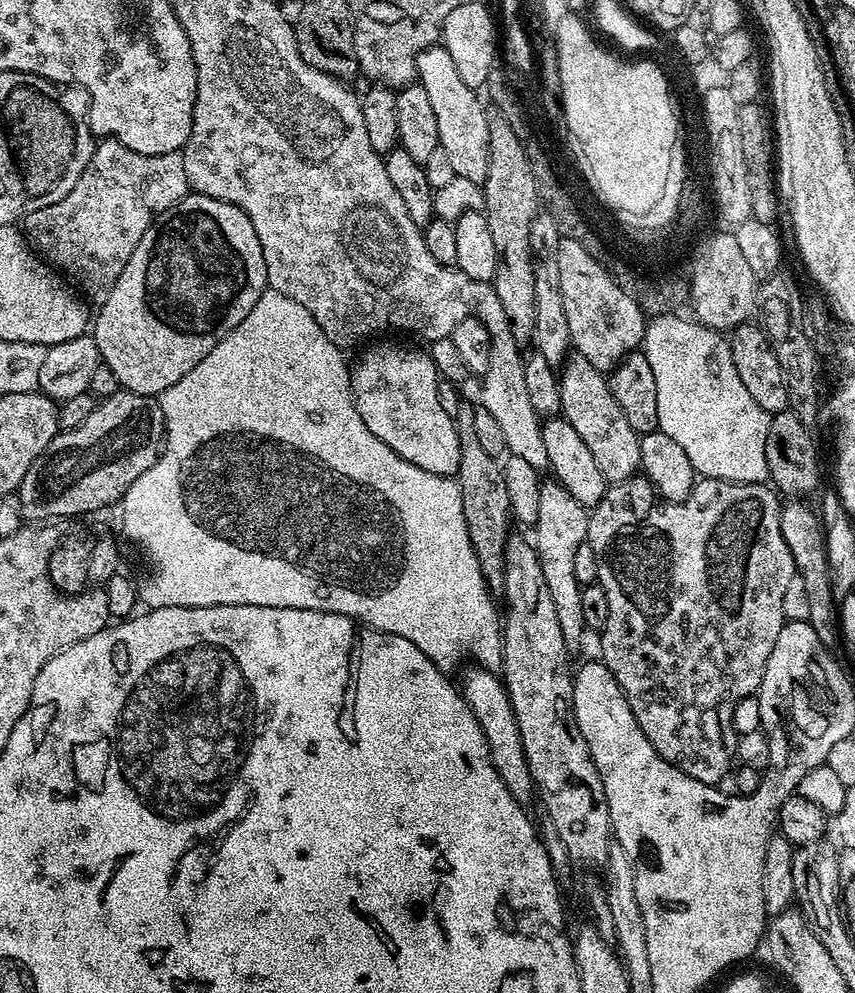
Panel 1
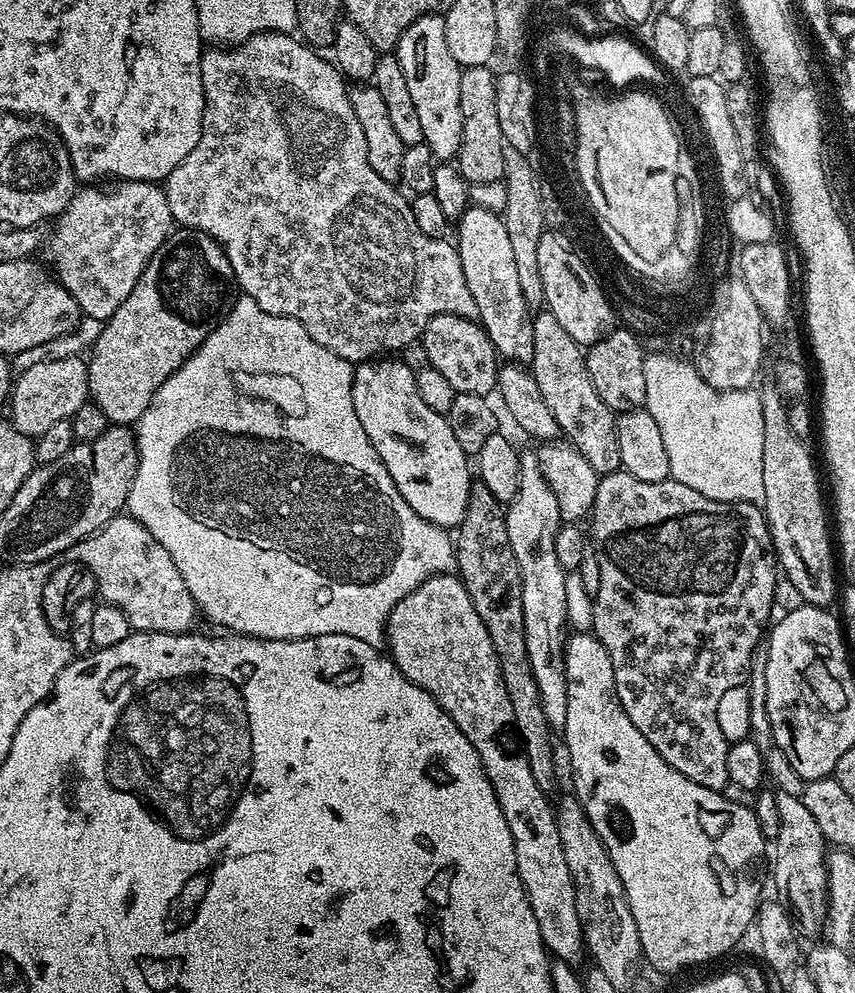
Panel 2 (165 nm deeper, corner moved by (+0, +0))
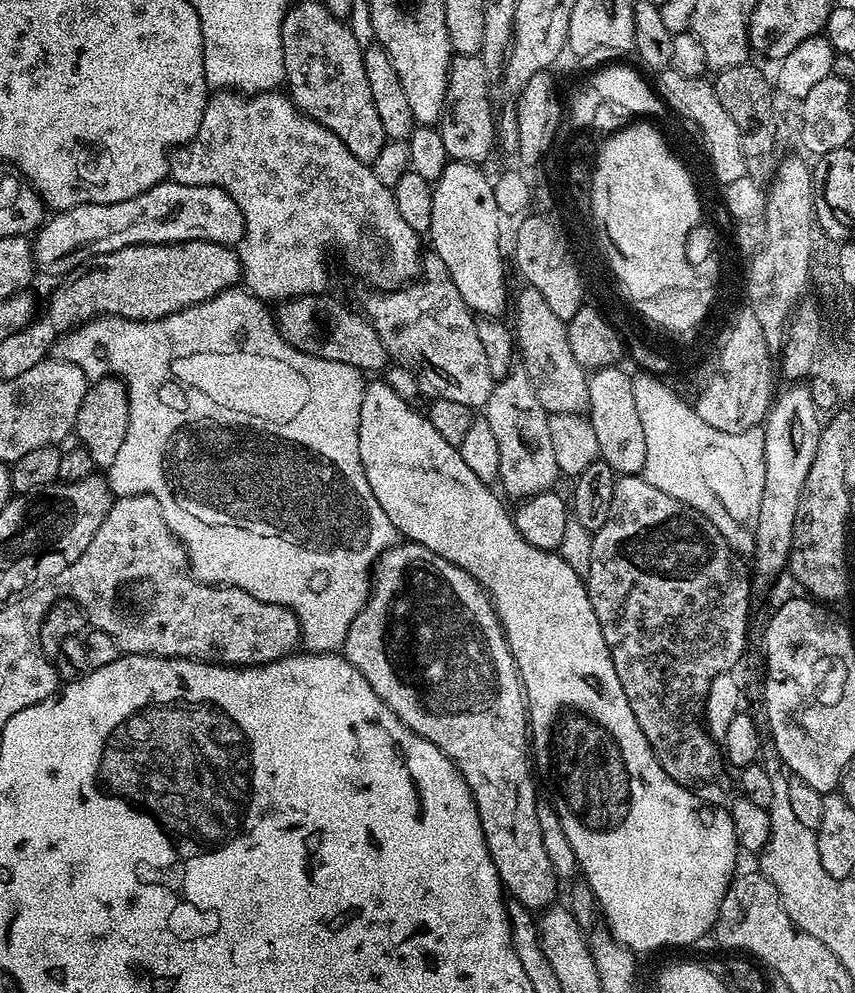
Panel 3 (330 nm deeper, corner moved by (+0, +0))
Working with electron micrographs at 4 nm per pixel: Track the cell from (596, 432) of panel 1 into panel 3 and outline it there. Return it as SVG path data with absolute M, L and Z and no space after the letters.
M531 286L521 287L521 292L514 296L516 324L514 323L514 342L518 347L518 360L522 370L538 394L538 402L544 409L553 412L575 412L584 414L588 410L588 377L589 373L574 358L570 351L567 323L550 310L546 298L538 294Z

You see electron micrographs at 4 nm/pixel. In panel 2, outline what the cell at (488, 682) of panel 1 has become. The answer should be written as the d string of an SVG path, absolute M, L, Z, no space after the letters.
M431 576L426 582L410 590L410 594L406 594L406 598L402 598L402 602L398 602L398 606L394 606L394 610L388 615L386 648L400 673L419 688L425 688L436 699L438 706L442 706L442 710L446 710L446 714L454 718L458 730L462 730L462 734L470 738L474 750L478 750L478 758L486 770L486 778L490 786L494 786L498 806L502 806L502 814L506 814L506 826L510 826L510 834L514 838L518 878L528 895L530 910L534 910L538 934L542 934L544 947L555 959L573 966L579 965L579 960L585 959L586 956L584 931L578 918L578 906L574 902L574 878L570 878L570 866L566 866L566 854L562 854L562 838L558 838L554 804L553 801L548 801L549 797L538 788L538 783L534 782L513 727L510 697L506 694L506 685L502 680L494 643L490 640L490 634L487 633L482 619L474 610L474 603L471 602L470 594L467 593L460 576Z

